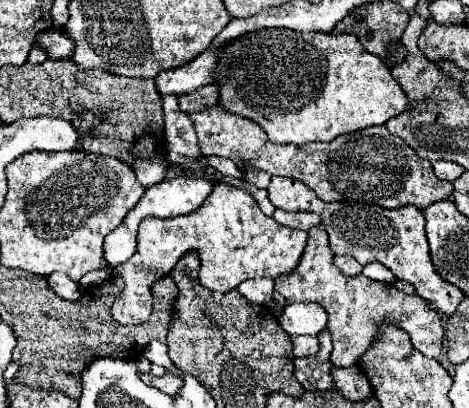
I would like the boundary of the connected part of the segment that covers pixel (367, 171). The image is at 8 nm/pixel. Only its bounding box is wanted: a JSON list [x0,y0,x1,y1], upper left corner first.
[188,103,452,209]

